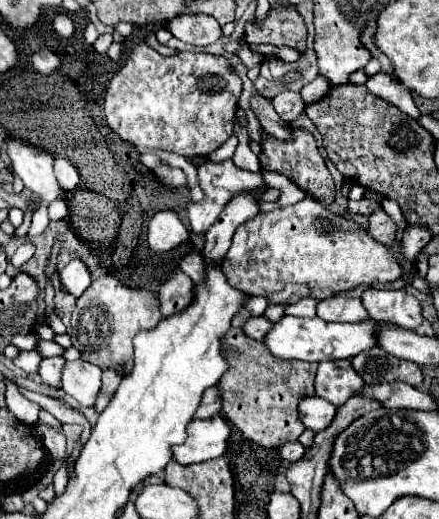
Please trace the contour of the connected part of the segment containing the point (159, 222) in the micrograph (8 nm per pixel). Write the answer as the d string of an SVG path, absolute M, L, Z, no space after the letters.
M173 210L157 212L149 222L147 244L153 252L169 252L189 240L189 230Z

